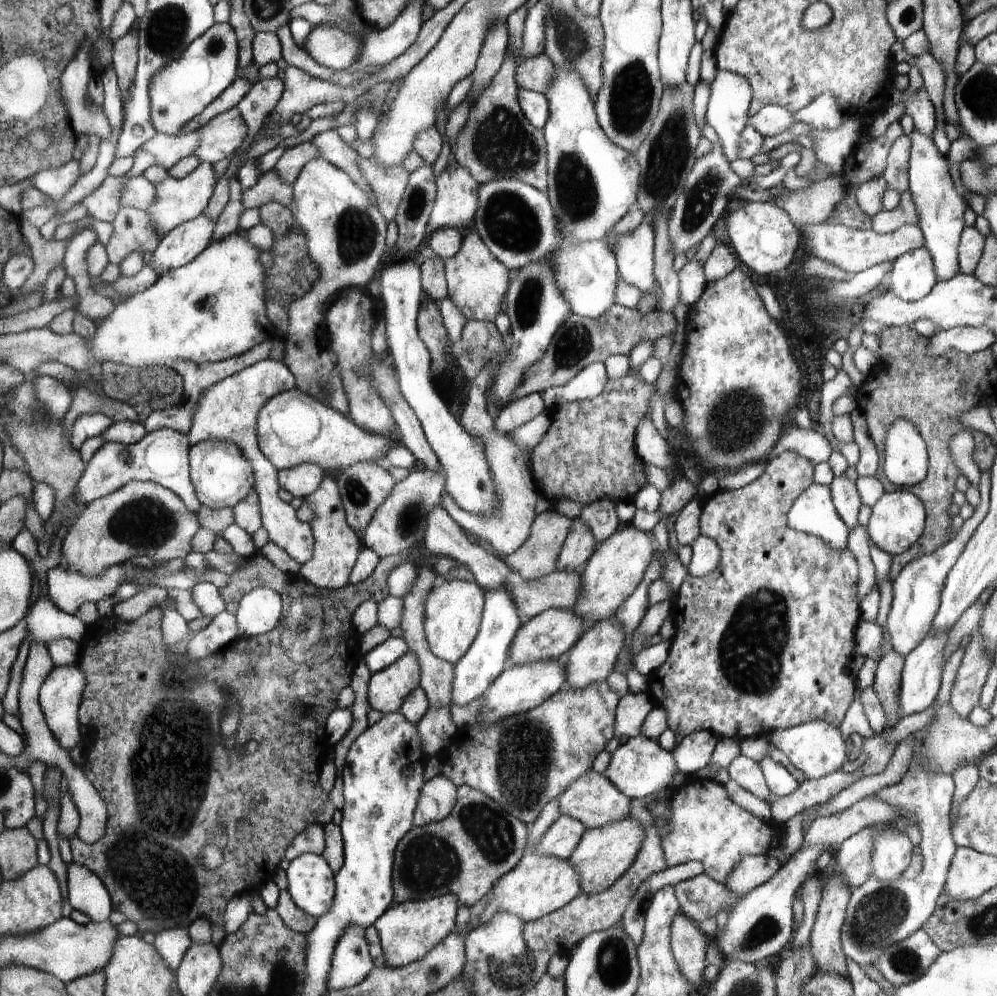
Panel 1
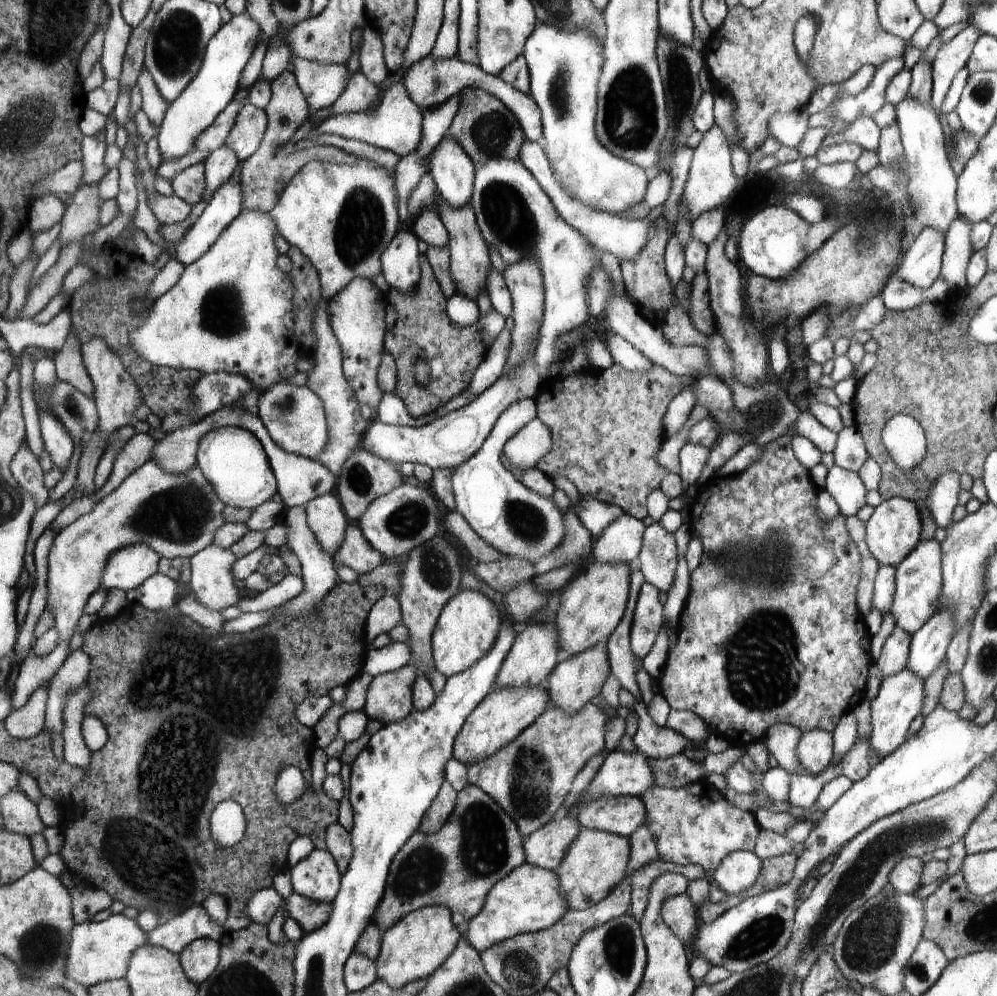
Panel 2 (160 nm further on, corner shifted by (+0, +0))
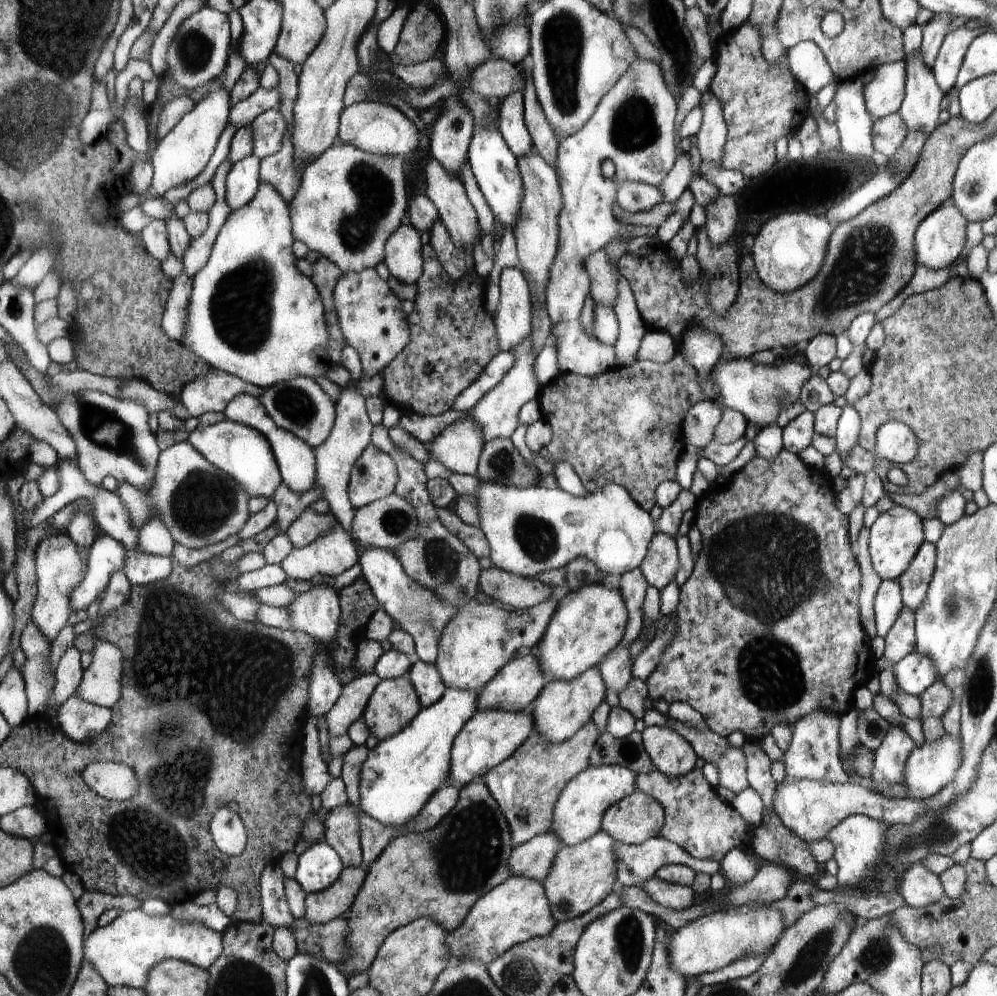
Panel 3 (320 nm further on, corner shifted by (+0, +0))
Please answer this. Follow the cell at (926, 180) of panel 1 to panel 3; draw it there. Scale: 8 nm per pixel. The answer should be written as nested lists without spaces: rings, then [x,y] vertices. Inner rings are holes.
[[[920,51],[903,58],[906,80],[901,107],[897,110],[909,130],[925,130],[927,136],[938,126],[940,102],[944,94],[940,92],[936,75],[927,67]]]

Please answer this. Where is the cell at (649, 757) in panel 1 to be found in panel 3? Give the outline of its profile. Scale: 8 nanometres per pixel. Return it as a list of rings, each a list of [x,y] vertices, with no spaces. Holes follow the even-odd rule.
[[[620,765],[592,766],[582,771],[565,786],[554,808],[552,830],[562,845],[573,847],[593,837],[604,824],[606,809],[636,792],[638,775]]]

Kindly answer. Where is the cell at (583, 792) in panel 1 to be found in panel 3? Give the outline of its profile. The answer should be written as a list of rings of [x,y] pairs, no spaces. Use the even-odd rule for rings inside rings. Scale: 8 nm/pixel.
[[[638,791],[606,809],[602,831],[631,845],[656,837],[665,826],[665,809],[649,794]]]

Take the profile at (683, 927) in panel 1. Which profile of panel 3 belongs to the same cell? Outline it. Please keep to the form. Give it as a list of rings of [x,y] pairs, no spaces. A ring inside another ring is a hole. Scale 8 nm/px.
[[[656,875],[651,876],[641,884],[641,889],[649,894],[649,897],[665,907],[681,911],[692,906],[694,902],[694,889],[687,885],[677,885]]]

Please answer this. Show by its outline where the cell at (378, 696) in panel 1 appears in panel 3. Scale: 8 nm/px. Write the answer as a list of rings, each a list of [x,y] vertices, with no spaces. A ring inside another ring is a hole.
[[[404,673],[398,678],[382,679],[379,682],[366,705],[363,719],[371,734],[376,736],[379,741],[383,741],[393,737],[397,732],[404,729],[406,725],[409,725],[409,722],[421,710],[420,697],[416,688],[413,686],[409,673]]]

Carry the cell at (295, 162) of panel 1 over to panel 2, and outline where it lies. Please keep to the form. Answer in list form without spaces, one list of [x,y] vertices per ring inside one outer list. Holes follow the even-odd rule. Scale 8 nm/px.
[[[285,71],[280,77],[271,82],[271,99],[265,108],[268,126],[262,137],[258,150],[249,156],[240,166],[239,173],[243,184],[243,210],[258,209],[264,212],[271,211],[278,202],[283,188],[290,179],[306,164],[312,161],[353,163],[359,161],[347,152],[330,145],[312,145],[301,147],[291,143],[290,139],[309,118],[309,106],[298,86],[295,74]]]

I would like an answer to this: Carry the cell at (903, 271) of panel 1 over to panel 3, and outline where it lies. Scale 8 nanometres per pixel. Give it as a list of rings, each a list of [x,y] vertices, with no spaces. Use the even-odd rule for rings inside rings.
[[[956,205],[943,206],[936,212],[930,213],[924,221],[918,225],[916,237],[917,259],[919,265],[930,268],[943,269],[952,266],[953,262],[962,258],[965,253],[965,246],[968,242],[969,220],[958,210]]]

